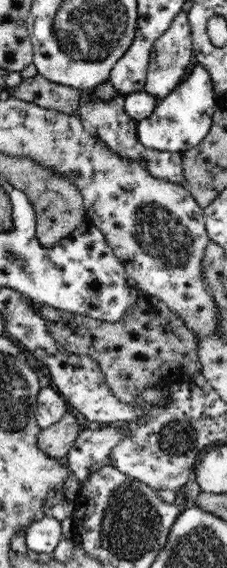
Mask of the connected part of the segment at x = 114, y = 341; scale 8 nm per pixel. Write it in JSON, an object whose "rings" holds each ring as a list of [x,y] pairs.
{"rings":[[[148,293],[138,295],[136,303],[126,309],[126,315],[114,323],[60,311],[22,296],[30,302],[34,313],[46,321],[50,337],[58,342],[58,346],[62,346],[62,350],[66,350],[66,354],[88,355],[98,362],[102,373],[106,375],[106,385],[120,402],[134,406],[140,391],[158,379],[173,373],[190,374],[201,369],[200,356],[197,354],[200,339],[197,339],[196,332],[169,307],[161,305],[156,297]]]}

